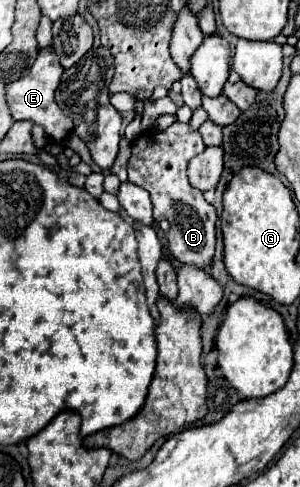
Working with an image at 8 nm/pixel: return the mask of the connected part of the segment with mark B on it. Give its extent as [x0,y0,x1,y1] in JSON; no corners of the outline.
[129,122,215,268]

